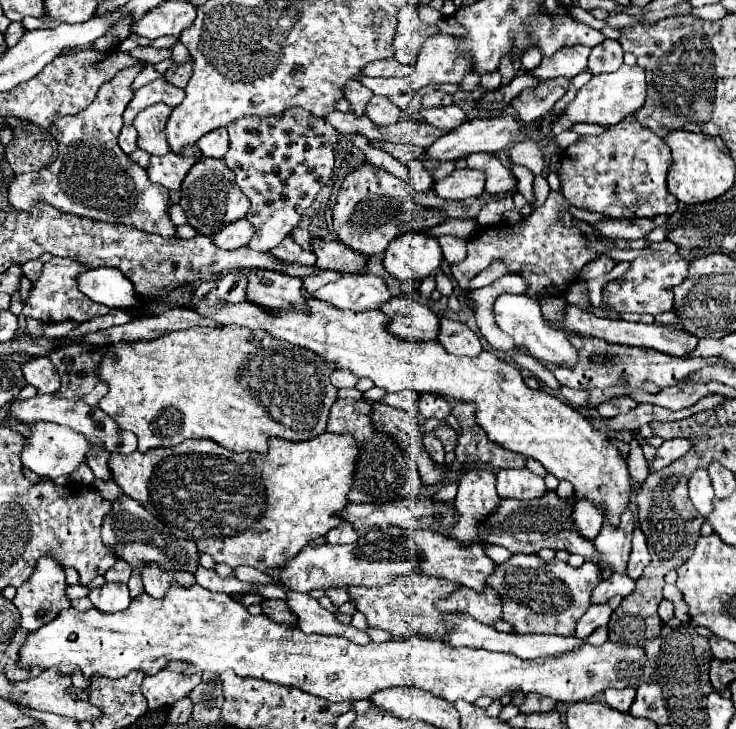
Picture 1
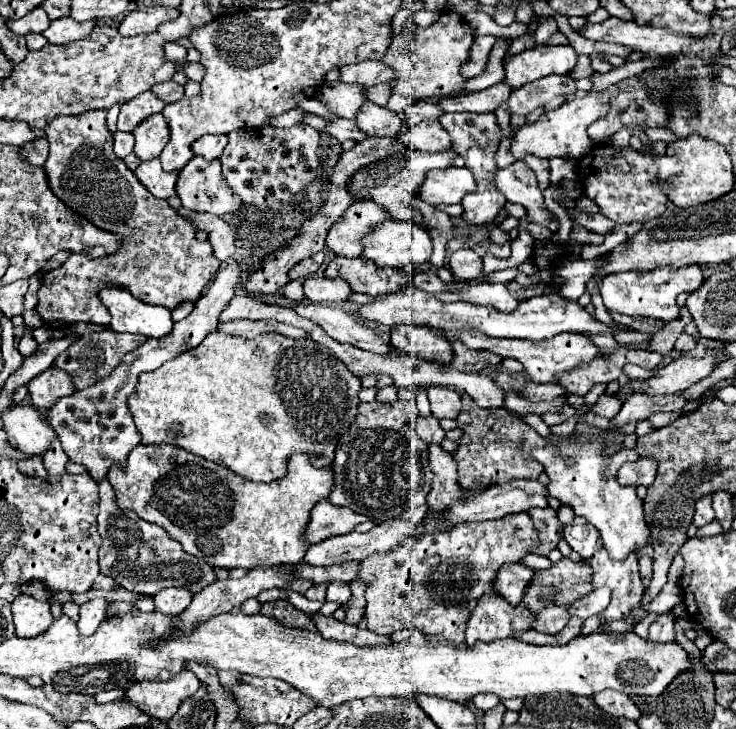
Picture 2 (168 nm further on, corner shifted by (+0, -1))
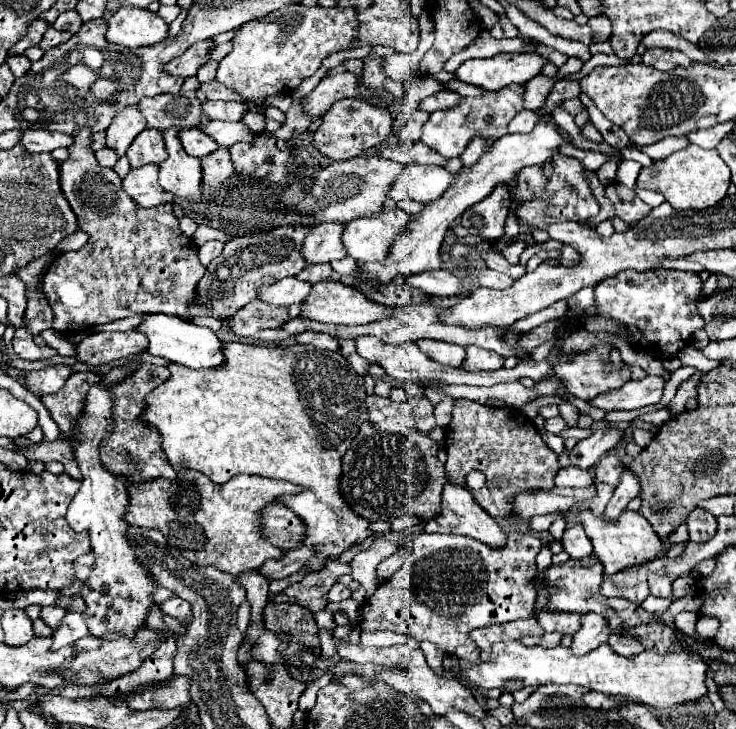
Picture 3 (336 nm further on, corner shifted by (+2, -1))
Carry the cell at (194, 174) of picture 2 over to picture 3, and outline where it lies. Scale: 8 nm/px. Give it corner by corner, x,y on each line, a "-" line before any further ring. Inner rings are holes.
217,148
213,154
207,154
201,158
203,166
203,186
211,188
223,188
225,178
233,174
233,162
229,148

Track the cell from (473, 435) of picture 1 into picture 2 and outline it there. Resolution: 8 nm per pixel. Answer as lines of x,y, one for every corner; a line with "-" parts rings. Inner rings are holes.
465,396
465,406
457,416
463,436
457,440
459,448
453,454
459,472
459,484
465,490
475,486
491,486
507,482
507,478
537,478
543,472
543,466
533,458
521,458
517,454
519,442
525,446
541,446
541,436
525,424
521,418
513,418
505,408
479,408
469,396

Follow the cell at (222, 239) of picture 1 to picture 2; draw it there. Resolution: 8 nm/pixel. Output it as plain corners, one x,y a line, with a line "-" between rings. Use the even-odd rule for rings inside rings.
187,208
177,210
181,216
185,216
197,230
203,230
209,234
209,244
215,250
215,256
221,262
227,262
235,254
235,230
229,222
225,222
219,216
205,214
205,212
193,212

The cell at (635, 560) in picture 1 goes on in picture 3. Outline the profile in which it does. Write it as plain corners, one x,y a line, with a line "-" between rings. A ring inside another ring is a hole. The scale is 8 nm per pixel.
651,574
651,596
655,598
669,598
673,596
673,582
671,578
659,578
657,574

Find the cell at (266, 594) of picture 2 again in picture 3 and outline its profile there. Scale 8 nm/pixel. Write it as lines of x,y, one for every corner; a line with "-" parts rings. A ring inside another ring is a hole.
329,562
321,572
307,574
301,582
289,586
283,594
289,598
295,598
297,604
309,608
313,614
323,610
327,606
327,592
331,586
339,580
339,576
351,574
351,566
345,562

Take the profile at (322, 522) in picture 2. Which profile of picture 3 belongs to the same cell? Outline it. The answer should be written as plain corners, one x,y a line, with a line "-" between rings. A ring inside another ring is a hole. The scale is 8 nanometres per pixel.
271,502
263,508
263,528
261,528
261,532
263,532
263,538
267,542
271,542
273,546
283,546
283,550
289,550
289,548
295,548
295,546
301,544
301,540
303,540
303,522
291,510
287,510
281,502
279,504

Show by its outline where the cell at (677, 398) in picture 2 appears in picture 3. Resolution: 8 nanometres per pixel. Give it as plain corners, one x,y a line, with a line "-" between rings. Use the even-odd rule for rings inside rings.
601,428
601,430
595,430
593,436
579,440
575,444
575,448
569,452
573,466
577,466
581,470
593,468
599,462
599,458
605,456
605,452
609,452
617,446
617,442
621,440
621,434
623,432
615,430
615,428

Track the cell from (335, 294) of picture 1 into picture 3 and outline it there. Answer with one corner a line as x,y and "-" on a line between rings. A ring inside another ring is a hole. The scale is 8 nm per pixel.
283,278
275,284
267,284
259,288
257,298
271,306
291,306
299,304
311,292
311,284
299,278

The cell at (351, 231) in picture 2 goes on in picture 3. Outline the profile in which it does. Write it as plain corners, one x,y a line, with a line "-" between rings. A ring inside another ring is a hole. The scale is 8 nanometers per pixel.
319,224
315,226
307,238
303,240
301,256
305,264
325,264
331,260
345,258
345,246
341,242
343,234
343,224

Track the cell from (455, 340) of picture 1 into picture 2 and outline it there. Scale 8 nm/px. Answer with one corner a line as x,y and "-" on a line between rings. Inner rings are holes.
453,340
451,348
453,348
451,368
459,370
459,372
481,372
481,366
485,366
485,362
489,362
493,366
501,364
501,356
487,352
487,350
471,350
459,340

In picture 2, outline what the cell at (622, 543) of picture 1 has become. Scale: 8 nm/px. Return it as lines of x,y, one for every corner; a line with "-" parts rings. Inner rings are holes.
601,548
593,554
589,564
593,566
593,586
607,586
613,592
611,604
603,612
605,620
611,622
627,618
643,594
637,554
631,552
625,560
611,560
609,552

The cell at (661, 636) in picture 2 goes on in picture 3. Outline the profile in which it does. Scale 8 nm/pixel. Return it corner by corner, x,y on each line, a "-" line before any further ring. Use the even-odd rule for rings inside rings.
609,634
607,644
619,656
637,656
639,652
643,652
643,646
639,646
639,642
631,642
631,638
619,638
619,634

